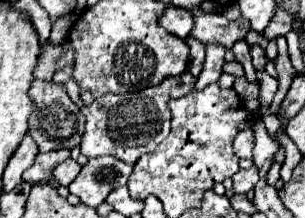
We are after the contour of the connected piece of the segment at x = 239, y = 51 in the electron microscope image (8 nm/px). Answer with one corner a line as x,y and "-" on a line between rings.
239,41
239,43
235,43
233,45
233,55
235,55
235,61
239,61
241,65
243,65
243,69
245,69
245,77
249,79
249,81
257,81
257,77
255,77
255,69
253,69
253,65
251,65
251,55
249,55
249,43
247,41

